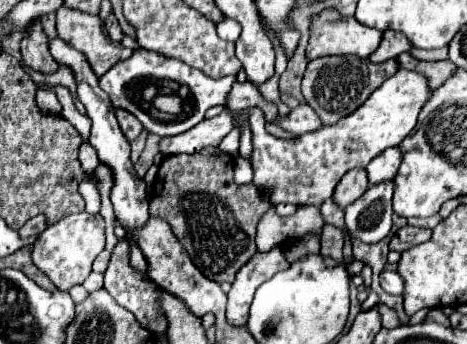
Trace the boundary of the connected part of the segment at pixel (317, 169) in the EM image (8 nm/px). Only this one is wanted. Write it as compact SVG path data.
M399 69L355 113L335 125L325 125L319 131L299 135L293 141L269 135L265 129L263 112L253 108L249 111L253 129L253 185L261 191L261 197L273 205L293 203L297 207L321 207L321 203L333 195L337 183L349 169L365 167L383 149L397 147L413 131L417 117L429 97L431 89L423 75Z

